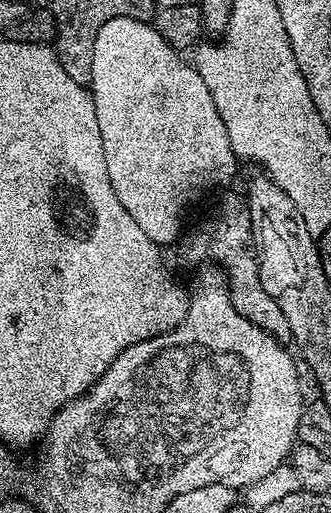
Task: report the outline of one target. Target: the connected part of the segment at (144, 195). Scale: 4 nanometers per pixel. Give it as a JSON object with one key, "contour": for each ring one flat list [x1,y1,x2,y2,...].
{"contour":[[113,18,97,30,93,42,93,78,89,91,97,110,101,146,105,146,105,170,117,202,129,210,143,233,160,246,178,238,187,207,210,188,221,187,234,174,237,163,225,122,221,122,221,114,213,106,209,86,201,82,194,63,186,64,182,58,156,31,154,23,146,20]]}

